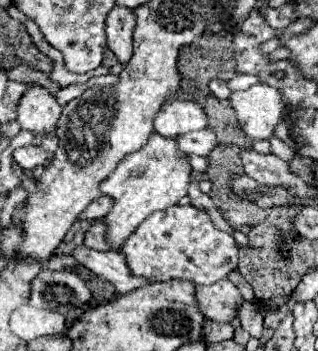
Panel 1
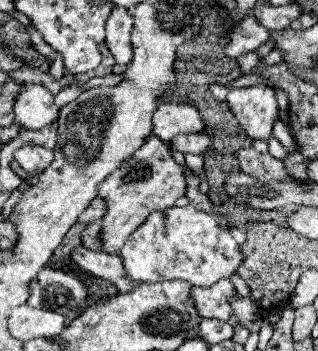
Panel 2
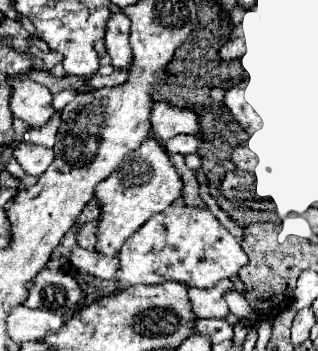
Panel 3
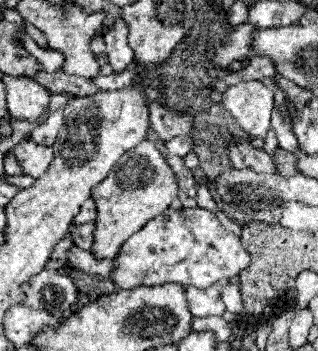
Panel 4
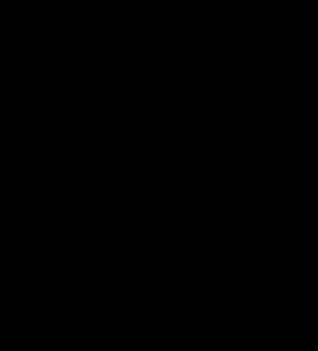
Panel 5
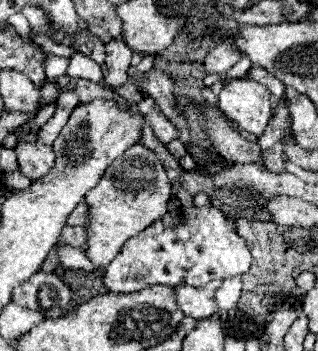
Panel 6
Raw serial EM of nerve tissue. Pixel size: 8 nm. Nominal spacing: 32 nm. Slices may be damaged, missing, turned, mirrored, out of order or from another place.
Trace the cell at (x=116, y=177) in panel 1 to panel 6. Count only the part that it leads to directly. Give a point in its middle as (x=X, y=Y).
(x=134, y=195)

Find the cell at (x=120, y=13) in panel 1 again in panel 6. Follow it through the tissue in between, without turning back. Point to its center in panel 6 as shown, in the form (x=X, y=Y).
(x=119, y=57)

